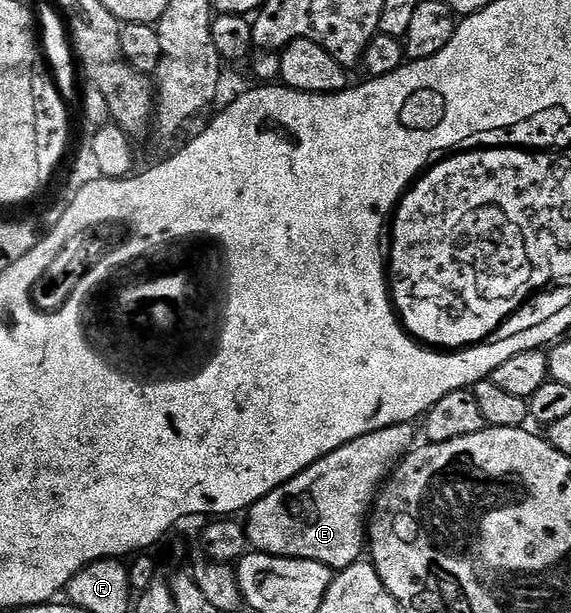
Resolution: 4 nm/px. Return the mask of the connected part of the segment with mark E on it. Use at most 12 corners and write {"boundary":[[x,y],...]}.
{"boundary":[[369,432],[257,500],[250,549],[335,572],[360,561],[369,515],[415,449]]}

